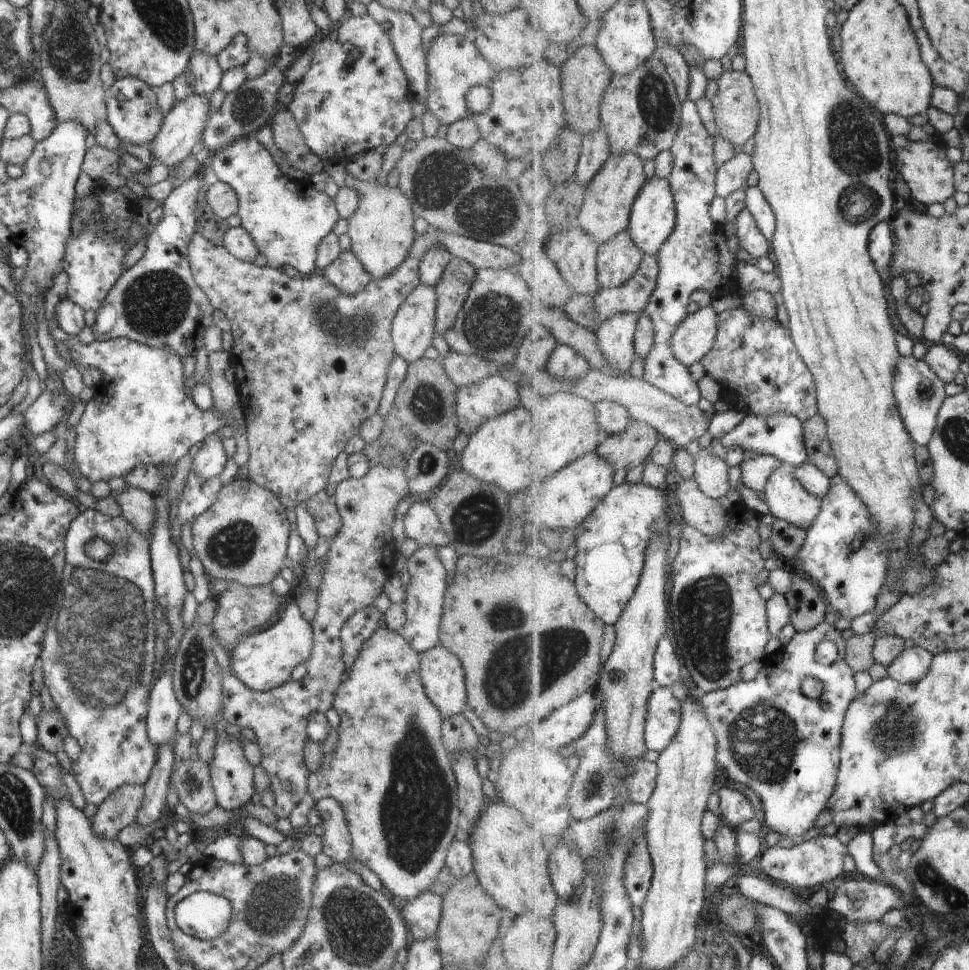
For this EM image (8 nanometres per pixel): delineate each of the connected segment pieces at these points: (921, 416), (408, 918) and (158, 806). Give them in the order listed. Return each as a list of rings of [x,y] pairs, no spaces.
[[[916,356],[902,358],[898,366],[895,392],[908,430],[919,445],[928,447],[934,441],[942,408],[949,398],[946,386],[948,383],[940,378],[936,370],[924,359],[918,360]]]
[[[427,891],[402,908],[401,916],[416,941],[437,936],[437,928],[443,914],[442,906],[443,898]]]
[[[173,744],[158,745],[157,758],[149,780],[143,786],[143,800],[135,819],[139,826],[146,827],[163,818],[174,762]]]

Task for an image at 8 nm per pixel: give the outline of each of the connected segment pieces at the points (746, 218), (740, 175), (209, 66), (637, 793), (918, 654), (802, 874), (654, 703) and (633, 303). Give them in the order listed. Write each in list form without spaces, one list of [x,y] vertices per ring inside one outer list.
[[[745,209],[737,221],[740,247],[748,251],[754,259],[764,256],[773,258],[773,246],[759,228],[755,215],[749,209]]]
[[[739,150],[736,156],[725,163],[717,177],[717,196],[724,199],[731,197],[734,192],[746,189],[748,178],[754,172],[753,156]]]
[[[194,51],[189,66],[194,74],[194,94],[209,98],[220,89],[223,71],[219,68],[216,57]]]
[[[641,760],[638,770],[629,780],[629,798],[634,803],[649,804],[659,782],[659,765],[650,760]]]
[[[908,648],[889,668],[889,677],[903,684],[917,684],[930,673],[934,660],[926,648]]]
[[[820,834],[811,840],[806,840],[792,848],[780,848],[778,846],[768,848],[761,859],[761,870],[771,879],[787,882],[788,886],[798,887],[822,886],[826,882],[838,880],[846,872],[846,858],[850,855],[850,848],[838,836],[826,836]]]
[[[660,688],[651,697],[647,721],[647,746],[660,754],[671,748],[683,724],[683,704],[670,688]]]
[[[658,255],[646,256],[641,273],[621,288],[603,288],[594,295],[599,328],[618,314],[642,316],[657,290],[661,274]]]

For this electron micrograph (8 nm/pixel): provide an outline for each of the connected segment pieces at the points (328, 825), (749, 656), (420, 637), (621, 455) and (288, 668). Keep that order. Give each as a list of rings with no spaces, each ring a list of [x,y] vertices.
[[[325,797],[318,800],[314,808],[321,813],[324,825],[322,853],[342,865],[354,862],[352,838],[340,804],[334,798]]]
[[[742,502],[729,512],[731,522],[723,537],[705,534],[688,524],[679,536],[680,544],[672,566],[674,588],[670,608],[673,611],[675,639],[680,643],[678,648],[687,662],[687,668],[704,693],[728,689],[741,681],[744,666],[766,657],[766,646],[773,637],[768,602],[760,592],[760,585],[766,575],[766,560],[760,552],[764,540],[758,530],[762,514]]]
[[[419,547],[410,558],[408,565],[408,589],[405,594],[405,624],[400,635],[418,654],[428,653],[439,644],[439,627],[443,614],[444,594],[447,590],[447,572],[437,556],[438,547]]]
[[[634,421],[623,434],[610,435],[601,445],[600,456],[607,460],[616,472],[638,468],[648,458],[653,458],[654,450],[662,440],[659,432],[647,423]]]
[[[288,604],[280,610],[280,619],[273,626],[262,631],[238,638],[230,650],[231,672],[249,690],[264,693],[291,681],[292,670],[298,664],[307,662],[312,649],[311,625],[303,618],[299,606]]]

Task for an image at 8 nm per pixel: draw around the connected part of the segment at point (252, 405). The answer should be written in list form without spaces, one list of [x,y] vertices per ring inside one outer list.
[[[429,227],[426,233],[416,236],[412,249],[409,251],[409,256],[397,270],[394,270],[392,274],[385,278],[372,280],[359,294],[348,297],[347,295],[342,295],[333,285],[330,285],[323,278],[321,271],[315,271],[310,275],[306,275],[305,278],[291,278],[282,271],[271,268],[261,261],[253,263],[240,261],[222,246],[213,246],[199,233],[194,234],[188,246],[189,262],[194,281],[208,298],[212,309],[222,311],[228,317],[228,320],[231,321],[232,325],[231,332],[234,345],[229,352],[229,362],[235,373],[235,386],[239,394],[239,402],[241,403],[240,413],[248,426],[247,435],[250,445],[250,459],[247,463],[248,470],[250,471],[248,472],[248,480],[270,490],[274,495],[280,494],[280,496],[286,496],[286,498],[290,498],[290,500],[298,503],[302,501],[307,502],[310,498],[316,497],[322,490],[330,490],[328,481],[336,458],[340,456],[340,453],[345,452],[348,441],[354,438],[354,436],[359,435],[360,426],[368,418],[378,413],[381,395],[387,382],[387,373],[392,360],[396,356],[391,338],[393,319],[400,306],[404,303],[404,300],[419,286],[419,263],[422,261],[424,254],[433,247],[444,248],[452,257],[463,259],[475,269],[504,269],[516,264],[516,262],[520,262],[520,256],[512,252],[512,250],[516,249],[508,249],[507,247],[494,245],[487,241],[476,240]]]

